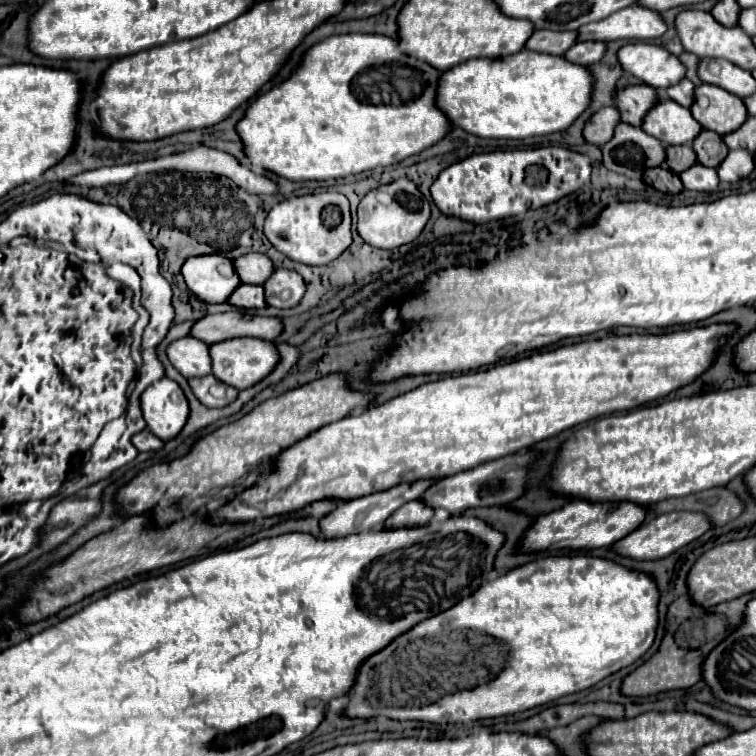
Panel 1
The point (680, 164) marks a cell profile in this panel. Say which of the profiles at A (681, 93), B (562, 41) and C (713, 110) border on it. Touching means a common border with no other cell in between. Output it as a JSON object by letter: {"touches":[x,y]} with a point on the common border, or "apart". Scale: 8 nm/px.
{"A":"apart","B":"apart","C":"apart"}

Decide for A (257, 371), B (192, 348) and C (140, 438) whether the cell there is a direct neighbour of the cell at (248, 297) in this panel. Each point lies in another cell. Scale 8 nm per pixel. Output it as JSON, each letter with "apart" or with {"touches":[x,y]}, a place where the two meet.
{"A":"apart","B":"apart","C":"apart"}

